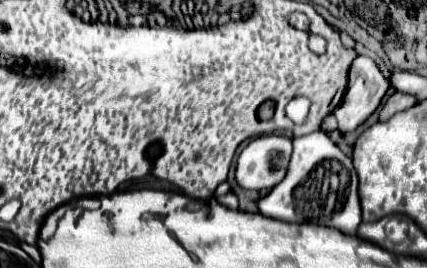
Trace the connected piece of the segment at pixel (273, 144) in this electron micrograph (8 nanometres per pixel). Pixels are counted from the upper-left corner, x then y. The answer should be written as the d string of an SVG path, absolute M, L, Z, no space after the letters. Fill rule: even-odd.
M266 134L252 140L238 156L236 180L246 190L270 190L282 182L292 154L292 140Z

